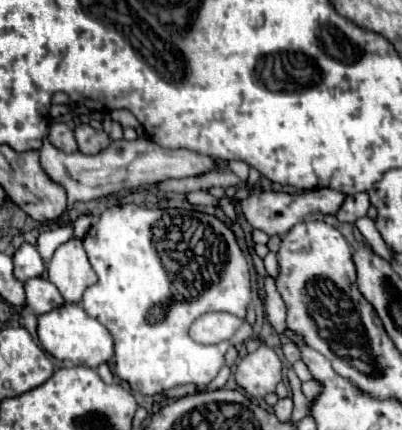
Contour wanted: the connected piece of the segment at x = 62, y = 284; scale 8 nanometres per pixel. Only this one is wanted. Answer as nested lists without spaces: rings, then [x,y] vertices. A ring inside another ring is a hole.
[[[69,239],[55,251],[47,267],[47,275],[69,303],[79,303],[83,291],[97,281],[93,267],[89,267],[81,239]]]

